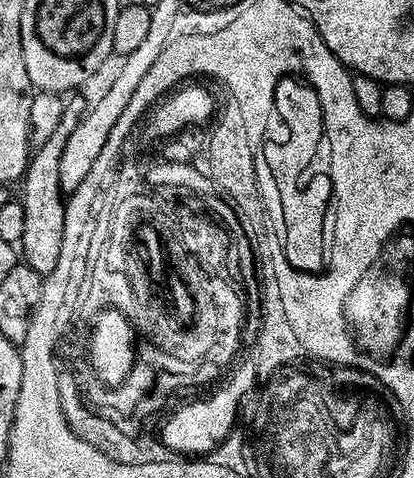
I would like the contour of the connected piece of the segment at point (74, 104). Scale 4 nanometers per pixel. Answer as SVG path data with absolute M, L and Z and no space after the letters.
M83 92L72 93L64 101L63 115L57 124L57 132L53 132L53 136L49 136L49 140L45 140L45 144L34 147L27 164L27 173L21 179L21 187L23 186L21 201L25 212L25 228L17 246L21 251L21 258L25 265L33 268L33 272L44 276L51 274L53 268L57 267L65 231L67 203L65 191L61 188L61 180L59 179L61 156L67 138L73 136L73 128L77 128L77 124L87 115L89 109L89 98L87 102L86 96L79 93Z

